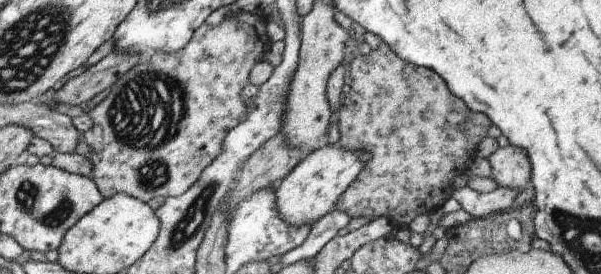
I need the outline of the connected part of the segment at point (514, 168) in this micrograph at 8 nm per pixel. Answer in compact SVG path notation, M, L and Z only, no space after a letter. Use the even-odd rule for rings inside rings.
M505 145L488 157L492 167L492 178L499 182L499 187L517 188L522 191L531 185L531 165L525 149Z

